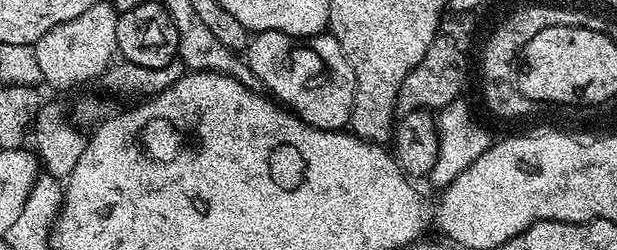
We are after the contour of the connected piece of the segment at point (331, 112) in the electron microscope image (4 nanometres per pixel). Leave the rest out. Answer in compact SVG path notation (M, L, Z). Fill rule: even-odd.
M257 32L248 41L246 63L258 78L260 88L271 93L299 120L331 132L343 129L351 121L356 75L335 36L301 38L281 32Z

